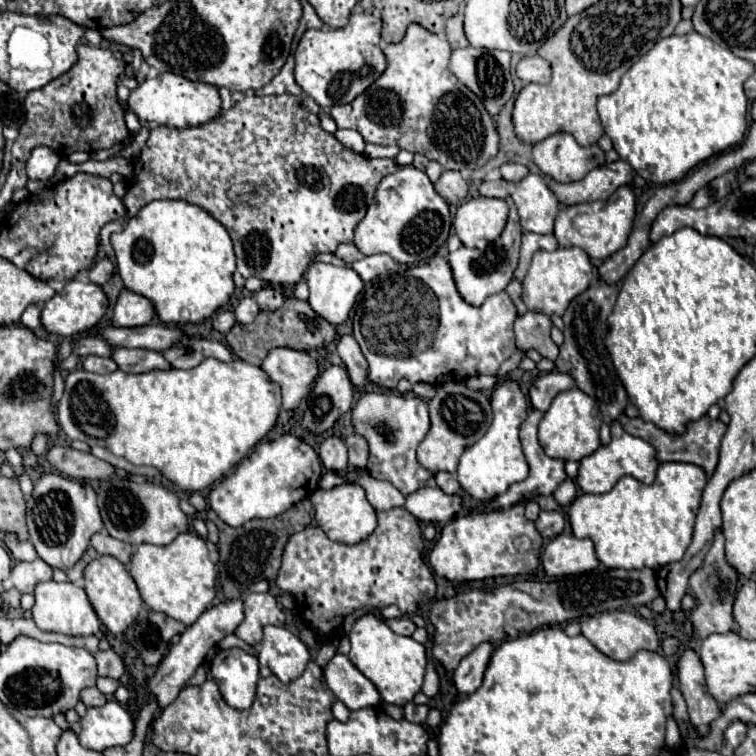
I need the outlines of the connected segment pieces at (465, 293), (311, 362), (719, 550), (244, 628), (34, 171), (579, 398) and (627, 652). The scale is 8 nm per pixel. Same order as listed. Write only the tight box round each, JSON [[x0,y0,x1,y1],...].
[[447,196,523,306],[261,348,319,410],[689,530,739,638],[235,592,285,646],[27,146,59,180],[539,388,601,460],[581,610,659,660]]

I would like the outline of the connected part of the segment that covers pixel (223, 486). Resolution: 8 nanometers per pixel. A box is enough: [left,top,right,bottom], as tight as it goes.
[209,434,323,526]

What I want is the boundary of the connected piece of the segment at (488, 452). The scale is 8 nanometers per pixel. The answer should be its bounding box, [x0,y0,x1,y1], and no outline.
[457,380,529,500]

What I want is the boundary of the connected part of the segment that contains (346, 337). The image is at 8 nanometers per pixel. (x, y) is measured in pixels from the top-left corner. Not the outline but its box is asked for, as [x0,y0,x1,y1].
[337,334,367,388]

